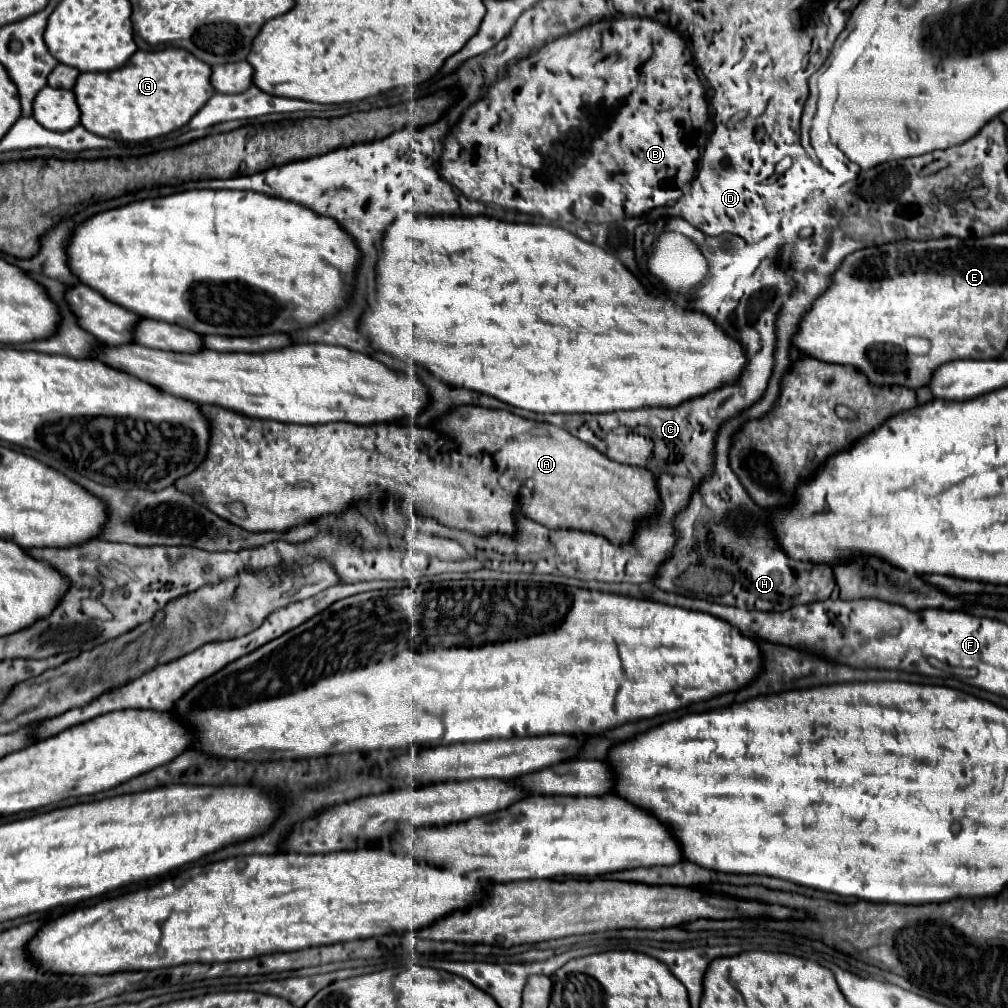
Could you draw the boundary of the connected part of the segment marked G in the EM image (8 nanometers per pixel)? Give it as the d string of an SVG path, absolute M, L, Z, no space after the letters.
M184 48L158 52L138 50L126 66L112 72L80 74L74 86L82 110L80 124L104 138L122 142L144 142L182 128L210 100L212 68Z

